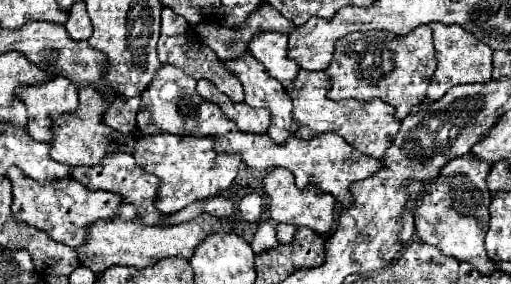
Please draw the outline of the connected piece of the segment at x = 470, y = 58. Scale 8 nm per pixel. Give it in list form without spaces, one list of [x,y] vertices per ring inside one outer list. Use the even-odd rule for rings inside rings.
[[[430,24],[434,32],[434,48],[436,48],[436,60],[438,68],[430,80],[428,92],[424,100],[418,104],[422,110],[442,98],[452,86],[458,84],[472,84],[472,82],[488,82],[492,78],[492,48],[488,44],[482,44],[474,34],[466,32],[460,26],[444,26],[444,24]]]

